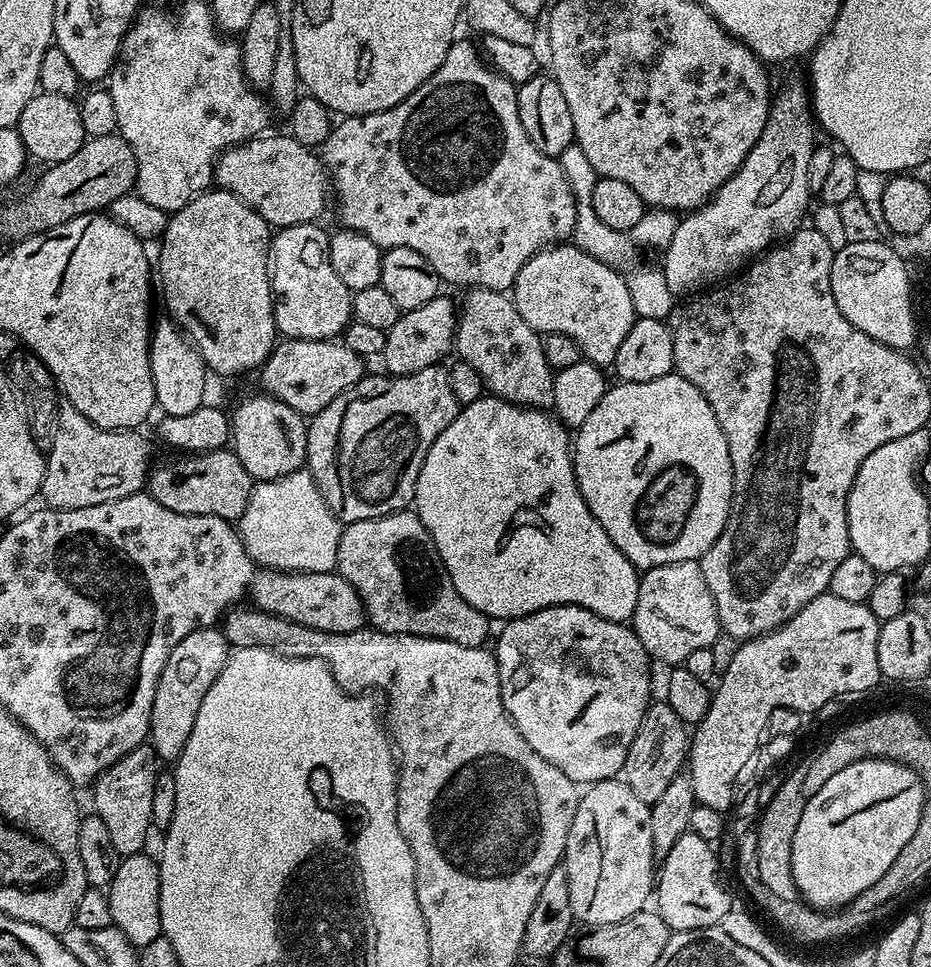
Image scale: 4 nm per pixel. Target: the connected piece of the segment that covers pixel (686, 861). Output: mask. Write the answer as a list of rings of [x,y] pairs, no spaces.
[[[687,832],[682,834],[682,838],[678,838],[678,842],[674,842],[670,854],[666,854],[666,858],[659,861],[658,875],[654,880],[654,908],[672,932],[714,926],[724,915],[733,911],[732,896],[720,885],[720,876],[716,873],[716,852],[712,848],[715,847],[709,841],[698,838],[698,834]]]

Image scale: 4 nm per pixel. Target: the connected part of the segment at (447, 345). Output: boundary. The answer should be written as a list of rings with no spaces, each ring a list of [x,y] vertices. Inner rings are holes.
[[[447,295],[435,296],[426,306],[418,306],[409,312],[401,311],[398,322],[390,326],[390,330],[384,334],[386,346],[382,363],[383,371],[389,376],[409,376],[418,370],[439,365],[440,360],[447,352],[451,353],[456,338],[456,322],[458,319],[458,308],[451,304]]]

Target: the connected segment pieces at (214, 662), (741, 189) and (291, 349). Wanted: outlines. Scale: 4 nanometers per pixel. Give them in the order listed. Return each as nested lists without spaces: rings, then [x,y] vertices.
[[[216,626],[199,628],[186,634],[186,638],[170,650],[170,658],[166,658],[166,666],[154,690],[154,706],[148,727],[148,740],[161,761],[175,762],[182,754],[182,746],[186,746],[186,738],[190,738],[190,730],[194,730],[198,706],[202,706],[206,690],[214,686],[214,678],[222,674],[222,666],[226,666],[229,655],[228,640]]]
[[[803,79],[792,80],[780,93],[771,97],[766,126],[754,142],[754,150],[746,154],[746,162],[724,183],[701,208],[687,213],[679,221],[668,247],[663,249],[662,269],[666,285],[675,294],[696,294],[735,277],[749,262],[757,259],[777,242],[783,241],[801,227],[808,208],[808,171],[810,154],[818,147],[817,125],[814,123],[810,88]]]
[[[281,339],[268,355],[259,369],[260,384],[265,393],[276,400],[286,402],[295,412],[305,418],[318,414],[338,394],[350,390],[359,380],[366,375],[365,357],[354,354],[342,342],[330,340],[290,340]]]

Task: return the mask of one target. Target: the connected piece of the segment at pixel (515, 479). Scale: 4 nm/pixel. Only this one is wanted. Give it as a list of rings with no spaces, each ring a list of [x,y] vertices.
[[[485,394],[480,399],[463,405],[454,422],[450,422],[450,426],[446,426],[446,430],[442,430],[442,434],[434,438],[434,446],[430,446],[426,462],[422,462],[422,470],[418,474],[414,511],[419,516],[422,526],[426,526],[438,550],[440,561],[450,574],[450,582],[454,582],[454,590],[458,590],[458,594],[462,594],[462,598],[466,598],[466,602],[470,602],[470,606],[478,609],[483,616],[493,621],[507,622],[549,608],[551,604],[573,604],[607,620],[631,621],[638,606],[641,573],[628,561],[626,554],[622,554],[622,550],[618,550],[618,546],[610,542],[610,534],[602,530],[598,518],[590,514],[590,506],[586,506],[576,481],[572,454],[569,429],[547,411],[539,408],[522,408],[519,404],[499,400],[497,396],[491,394]]]

